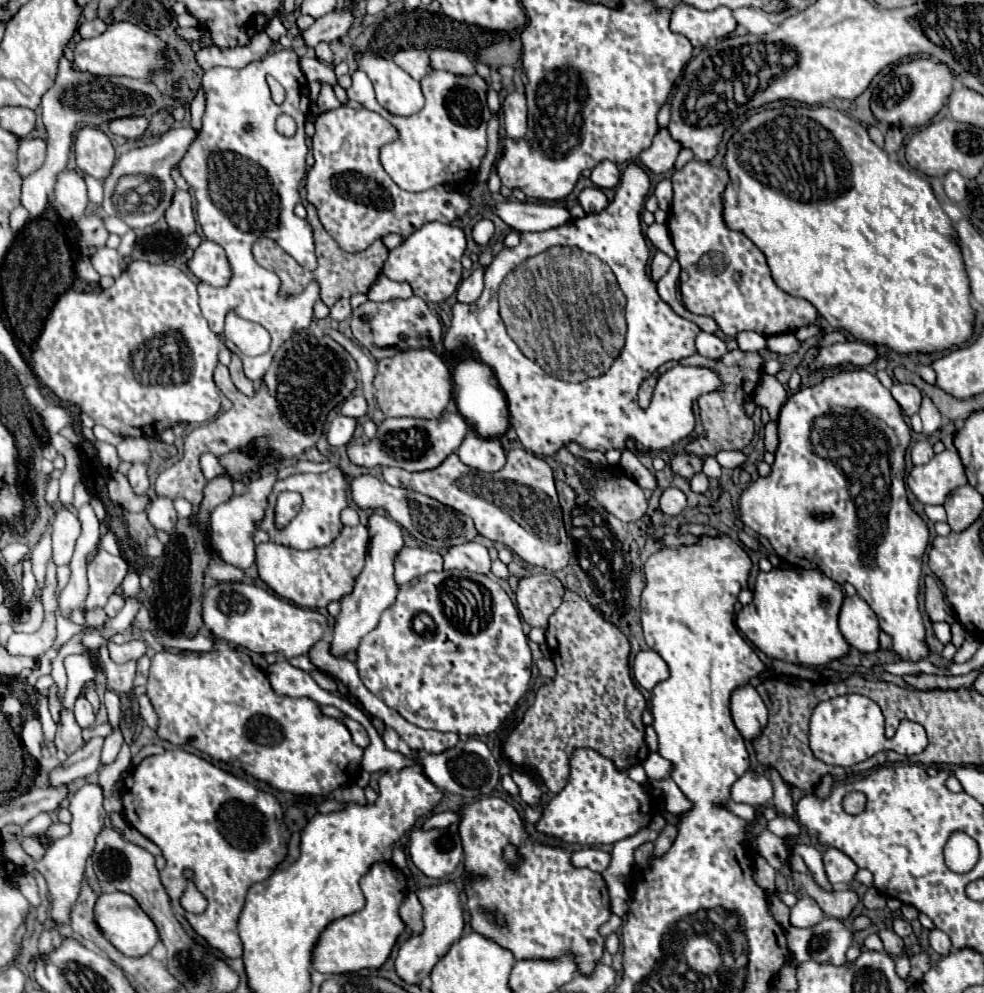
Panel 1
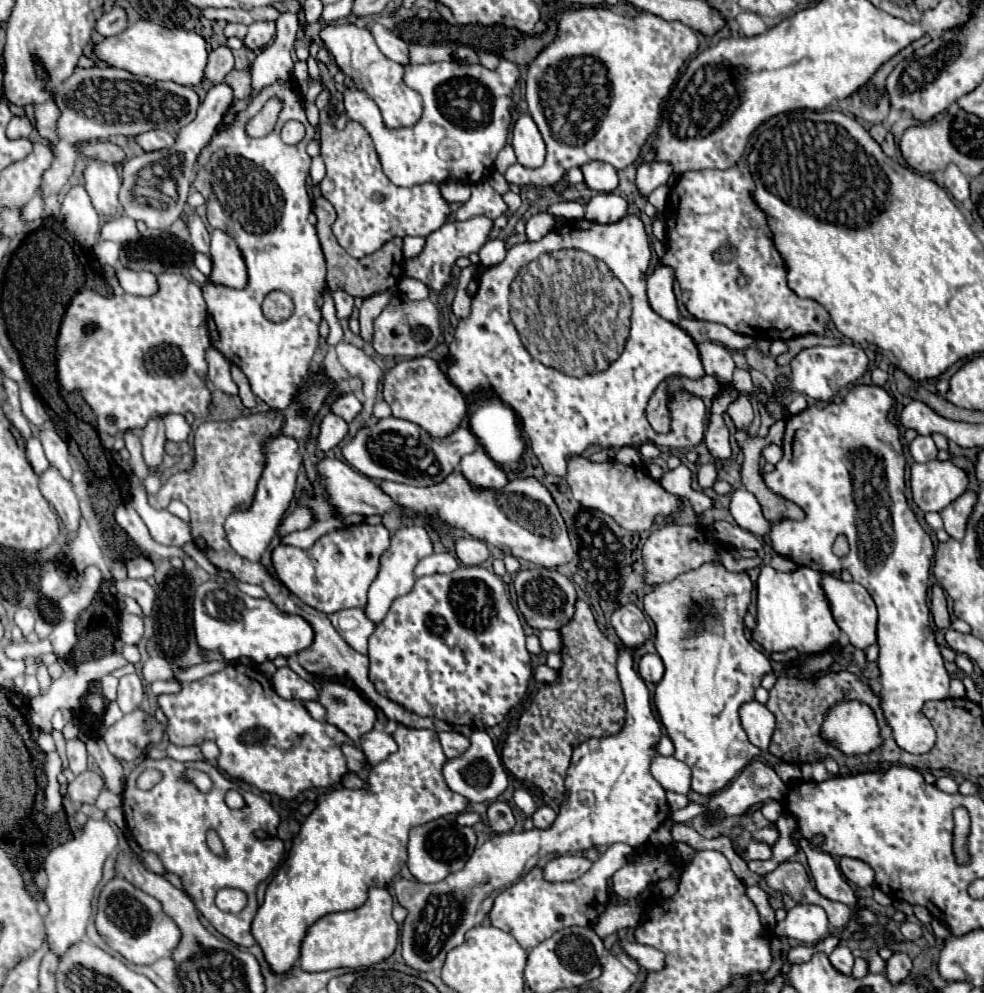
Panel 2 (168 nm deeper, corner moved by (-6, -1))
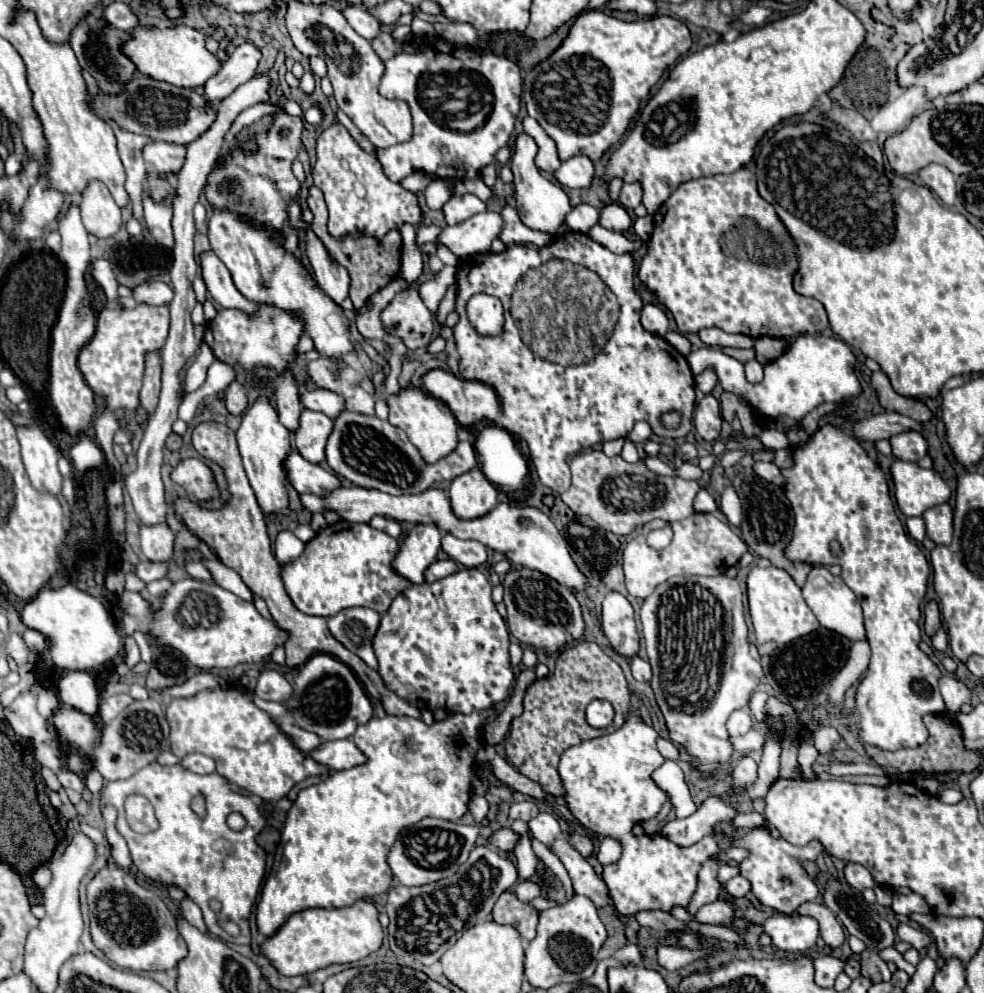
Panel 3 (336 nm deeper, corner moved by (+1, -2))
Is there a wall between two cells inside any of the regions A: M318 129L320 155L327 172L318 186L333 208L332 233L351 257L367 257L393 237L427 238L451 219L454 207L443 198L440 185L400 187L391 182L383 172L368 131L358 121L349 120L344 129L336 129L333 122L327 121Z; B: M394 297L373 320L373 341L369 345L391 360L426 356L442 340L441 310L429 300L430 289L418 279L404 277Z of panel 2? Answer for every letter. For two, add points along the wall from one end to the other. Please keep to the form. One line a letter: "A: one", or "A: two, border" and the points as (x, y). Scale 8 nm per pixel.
A: one
B: two, border (396, 292), (403, 293), (415, 300), (428, 298)

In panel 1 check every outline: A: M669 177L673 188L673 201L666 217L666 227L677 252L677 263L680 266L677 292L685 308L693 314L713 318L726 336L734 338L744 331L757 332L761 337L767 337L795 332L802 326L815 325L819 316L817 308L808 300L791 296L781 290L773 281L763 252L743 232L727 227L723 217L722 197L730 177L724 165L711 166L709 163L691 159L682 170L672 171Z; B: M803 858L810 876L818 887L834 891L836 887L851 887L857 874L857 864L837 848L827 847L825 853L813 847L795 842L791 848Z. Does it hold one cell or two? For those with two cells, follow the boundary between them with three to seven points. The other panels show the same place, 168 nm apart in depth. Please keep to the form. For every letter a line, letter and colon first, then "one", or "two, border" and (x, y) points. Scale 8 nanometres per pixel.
A: one
B: two, border (822, 853), (824, 872), (835, 887)

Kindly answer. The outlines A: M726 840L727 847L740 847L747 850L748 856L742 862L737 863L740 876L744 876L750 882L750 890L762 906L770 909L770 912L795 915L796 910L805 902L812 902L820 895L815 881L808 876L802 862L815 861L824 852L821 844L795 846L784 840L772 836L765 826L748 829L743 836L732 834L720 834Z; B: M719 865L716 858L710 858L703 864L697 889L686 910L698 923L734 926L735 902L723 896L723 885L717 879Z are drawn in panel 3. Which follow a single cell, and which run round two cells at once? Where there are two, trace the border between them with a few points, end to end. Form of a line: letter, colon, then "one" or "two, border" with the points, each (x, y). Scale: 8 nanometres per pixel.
A: one
B: two, border (722, 897), (710, 903), (705, 903), (692, 915)

